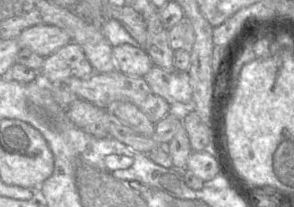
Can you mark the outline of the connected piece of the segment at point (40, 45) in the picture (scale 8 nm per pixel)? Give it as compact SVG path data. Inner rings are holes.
M35 25L24 29L17 41L21 48L29 49L45 58L72 40L65 30L57 26Z

